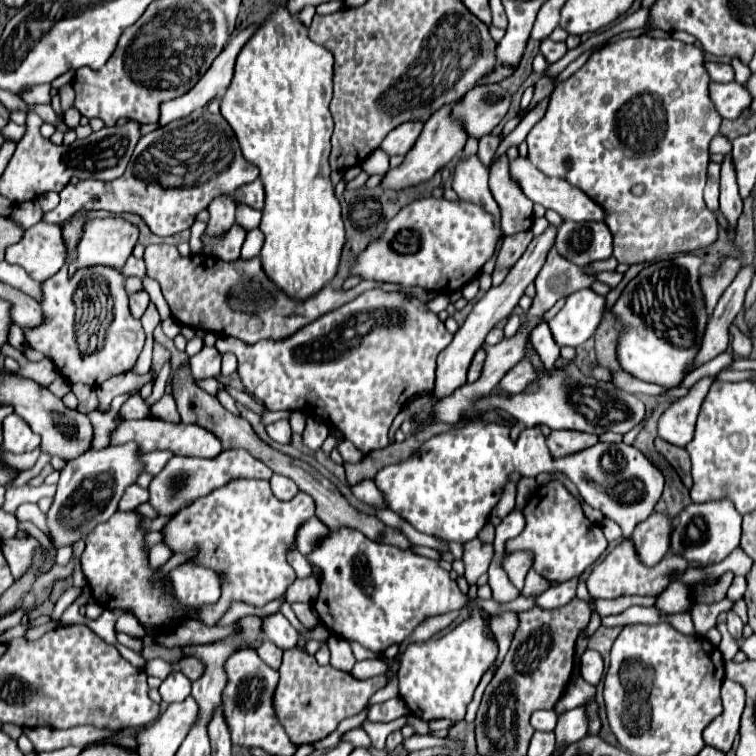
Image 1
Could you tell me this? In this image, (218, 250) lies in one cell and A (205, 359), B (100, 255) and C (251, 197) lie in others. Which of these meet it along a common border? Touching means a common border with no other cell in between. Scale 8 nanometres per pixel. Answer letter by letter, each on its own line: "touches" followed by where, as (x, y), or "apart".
A: apart
B: apart
C: apart

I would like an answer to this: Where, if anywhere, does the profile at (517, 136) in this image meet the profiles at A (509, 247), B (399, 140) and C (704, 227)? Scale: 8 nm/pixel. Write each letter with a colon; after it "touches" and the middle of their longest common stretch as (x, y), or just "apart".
A: apart
B: apart
C: touches (539, 120)

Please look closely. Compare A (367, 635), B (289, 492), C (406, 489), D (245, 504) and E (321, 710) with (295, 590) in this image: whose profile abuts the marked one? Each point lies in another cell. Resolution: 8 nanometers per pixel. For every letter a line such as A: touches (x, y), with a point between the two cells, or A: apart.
A: touches (317, 590)
B: apart
C: apart
D: touches (288, 587)
E: apart

